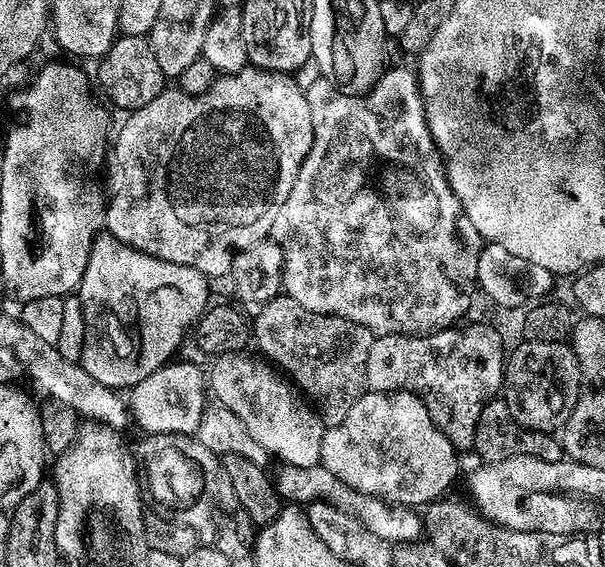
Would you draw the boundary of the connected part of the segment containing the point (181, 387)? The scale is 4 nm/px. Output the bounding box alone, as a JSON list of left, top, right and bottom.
[127,361,207,435]

